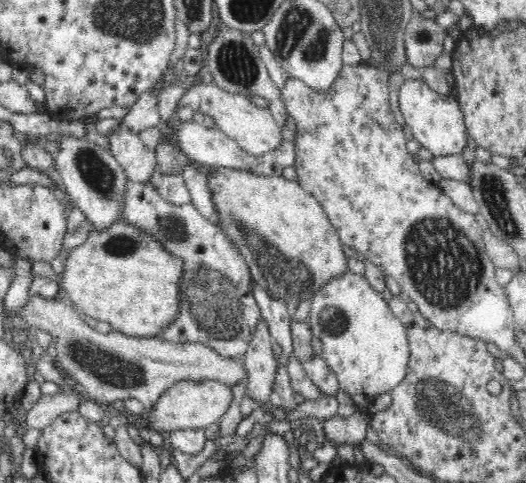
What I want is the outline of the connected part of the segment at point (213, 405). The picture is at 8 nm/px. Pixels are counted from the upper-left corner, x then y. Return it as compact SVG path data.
M213 380L205 381L180 381L179 384L169 387L159 401L147 415L147 425L151 430L161 434L181 430L195 430L219 422L229 409L232 401L231 388Z

